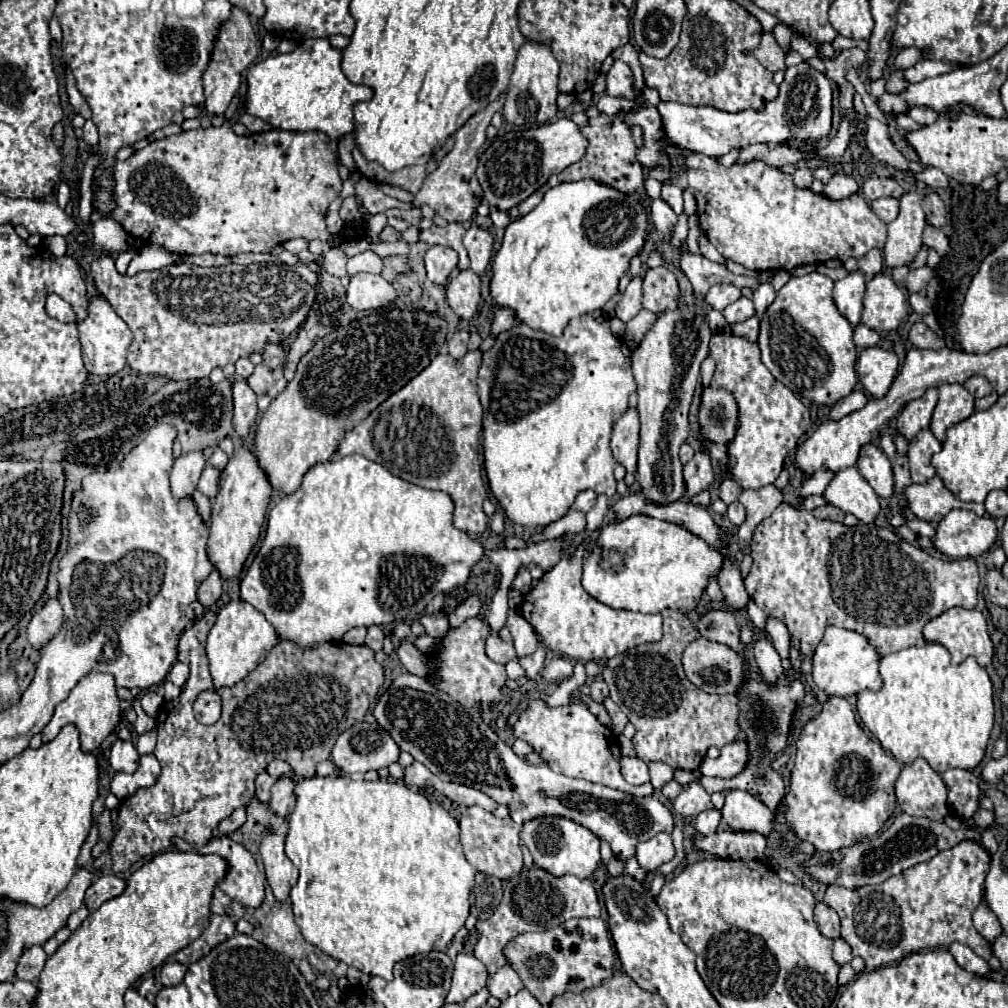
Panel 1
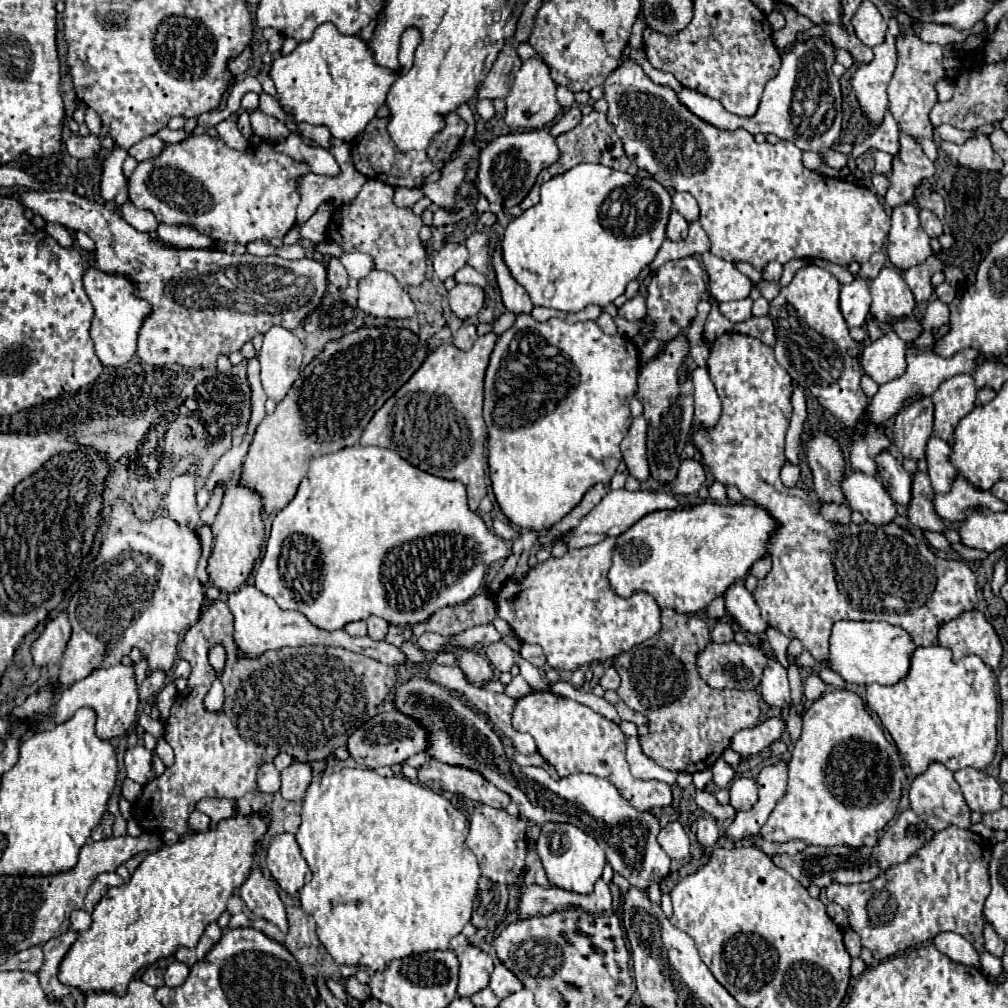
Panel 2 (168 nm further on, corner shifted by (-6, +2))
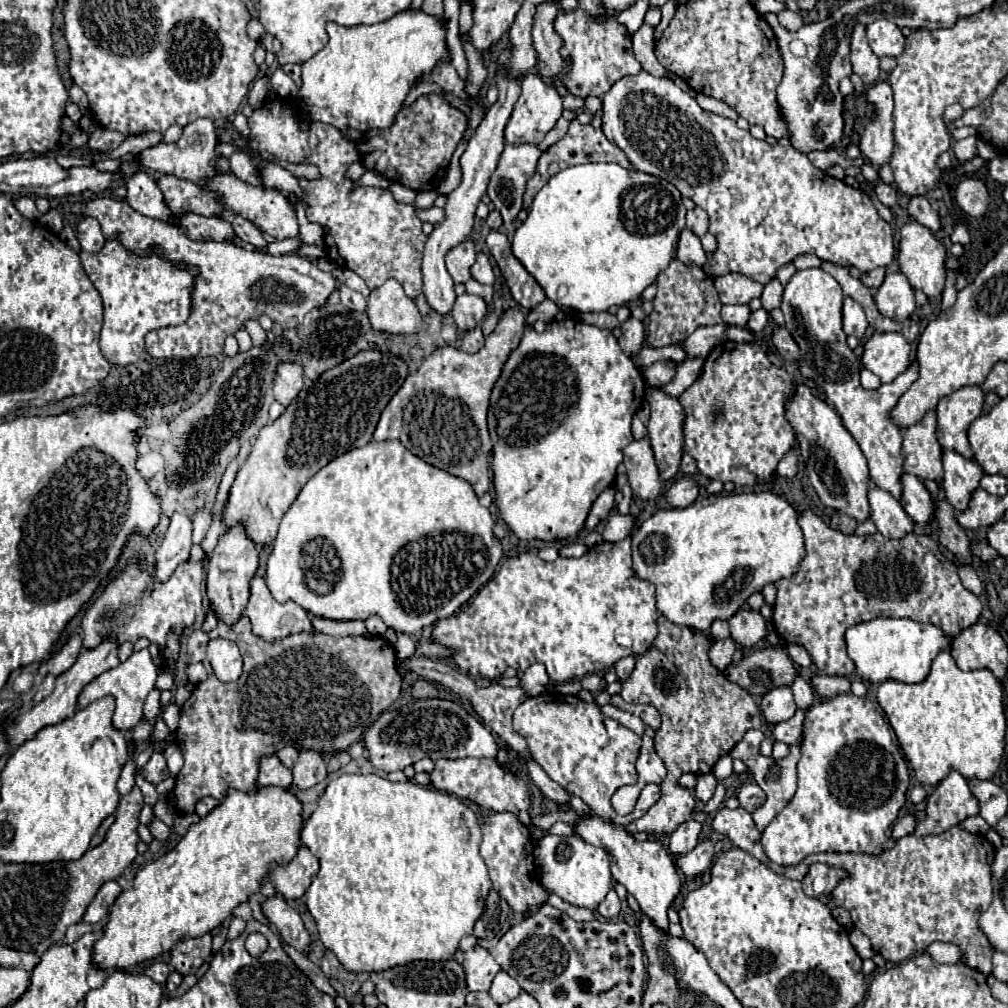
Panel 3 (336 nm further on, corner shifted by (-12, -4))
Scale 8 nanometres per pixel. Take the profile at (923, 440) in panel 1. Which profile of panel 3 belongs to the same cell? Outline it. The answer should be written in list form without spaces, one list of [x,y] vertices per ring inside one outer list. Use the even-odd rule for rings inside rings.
[[[955,451],[943,453],[943,489],[947,501],[953,505],[955,511],[965,511],[969,507],[973,491],[979,487],[981,481],[981,467],[975,461],[969,461]]]

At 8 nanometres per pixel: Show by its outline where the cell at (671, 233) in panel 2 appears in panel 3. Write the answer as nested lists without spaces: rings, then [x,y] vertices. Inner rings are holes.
[[[689,229],[681,231],[679,247],[677,247],[677,259],[685,265],[697,265],[697,267],[703,267],[707,261],[707,255],[701,247],[699,237],[693,235]]]

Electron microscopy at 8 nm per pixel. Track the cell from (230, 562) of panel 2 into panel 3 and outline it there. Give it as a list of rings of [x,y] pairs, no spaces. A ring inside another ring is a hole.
[[[241,525],[231,527],[219,537],[219,543],[213,551],[211,561],[215,563],[213,569],[207,569],[207,597],[209,597],[211,609],[219,621],[227,625],[235,625],[247,607],[249,581],[253,579],[259,567],[257,545],[245,535],[245,529]]]

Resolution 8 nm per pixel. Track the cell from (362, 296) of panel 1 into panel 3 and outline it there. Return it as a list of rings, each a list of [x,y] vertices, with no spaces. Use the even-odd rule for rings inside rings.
[[[389,279],[371,291],[367,301],[367,315],[375,331],[411,335],[423,329],[415,301],[405,295],[403,287],[395,279]]]

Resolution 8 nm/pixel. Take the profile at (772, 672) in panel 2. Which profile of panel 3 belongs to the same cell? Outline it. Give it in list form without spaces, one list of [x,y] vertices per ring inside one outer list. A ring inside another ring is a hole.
[[[777,687],[769,693],[763,695],[761,699],[761,711],[763,711],[763,719],[769,725],[777,725],[781,721],[787,721],[793,717],[795,713],[795,701],[793,701],[793,693],[789,687]]]

